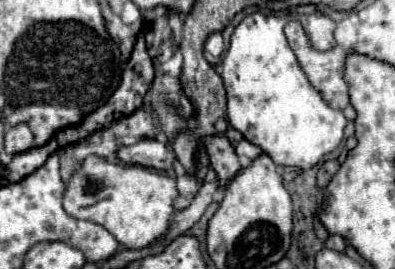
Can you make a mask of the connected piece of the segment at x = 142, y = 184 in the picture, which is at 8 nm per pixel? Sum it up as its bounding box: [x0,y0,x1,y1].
[63,155,175,249]

